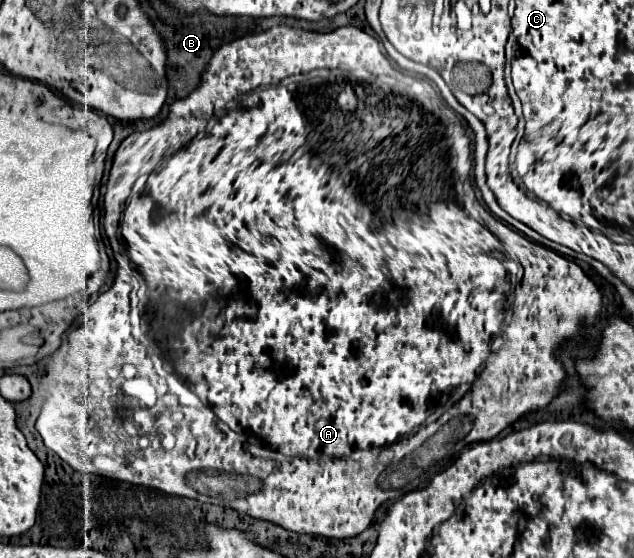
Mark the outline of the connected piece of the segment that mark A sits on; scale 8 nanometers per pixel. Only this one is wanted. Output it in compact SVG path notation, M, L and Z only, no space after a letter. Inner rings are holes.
M352 25L334 29L334 31L330 31L330 33L306 31L306 29L298 29L298 27L272 27L272 29L268 29L268 31L252 33L252 35L246 35L246 37L242 37L242 39L236 39L236 41L232 41L232 43L222 45L222 47L216 51L216 55L212 57L212 61L208 63L208 69L206 69L206 73L204 73L202 85L200 85L190 97L186 97L186 99L182 99L182 101L176 101L176 103L170 107L170 115L168 115L168 119L166 119L164 123L152 127L150 131L132 133L130 137L126 137L126 139L122 141L122 145L118 147L118 153L114 155L114 165L112 165L112 171L110 171L110 177L108 177L108 185L106 185L106 195L104 195L104 211L106 211L106 213L104 213L104 231L106 231L108 239L120 239L120 235L118 235L118 233L120 233L120 231L118 231L118 219L120 219L120 213L122 213L122 209L124 209L124 203L126 203L126 199L128 199L128 195L130 195L130 191L132 191L132 185L134 185L134 181L141 175L150 174L148 175L148 181L146 181L144 189L130 199L130 203L126 205L126 209L124 209L124 213L122 213L122 237L124 237L124 241L126 241L126 251L127 254L130 255L130 261L136 265L136 269L140 271L142 279L146 281L146 307L144 307L144 315L142 315L142 317L144 317L144 321L148 323L148 331L152 331L154 341L158 343L158 347L160 347L160 351L162 351L162 357L164 357L164 359L174 367L174 371L188 383L188 387L192 387L192 391L200 397L202 403L200 403L200 401L196 399L196 395L194 395L194 397L186 399L186 405L180 405L180 409L176 409L176 415L172 415L172 411L174 411L174 409L170 409L172 405L170 405L170 403L164 403L162 409L164 409L164 407L166 407L166 409L162 411L162 417L156 415L156 419L162 421L162 423L158 423L158 425L156 425L156 431L150 435L150 445L144 447L144 449L140 449L140 443L138 443L138 441L140 441L140 433L132 433L132 435L126 433L126 429L124 429L124 427L126 427L126 423L124 423L124 411L122 411L124 407L122 407L122 403L114 403L114 401L112 401L112 395L110 395L110 397L106 397L106 395L90 395L90 393L88 393L86 397L82 395L82 403L78 401L78 407L72 405L72 411L64 411L64 413L62 413L62 411L56 411L56 399L48 399L48 403L44 403L44 407L42 407L42 411L40 411L40 417L38 417L38 421L36 421L36 429L40 429L38 433L40 433L42 441L44 441L44 445L46 445L50 451L54 451L62 461L66 461L70 467L74 467L76 471L82 471L82 473L84 473L84 471L86 471L86 473L96 473L95 475L102 475L102 477L108 477L108 479L118 479L118 481L126 481L126 483L132 483L132 485L144 485L144 487L160 489L160 491L164 491L164 493L168 493L168 495L190 497L190 499L198 499L198 501L202 501L202 503L214 503L214 505L230 507L230 509L236 509L238 513L246 513L246 515L250 515L250 517L254 517L254 519L270 521L270 523L280 525L280 527L284 527L284 529L288 529L288 531L294 531L294 533L322 535L322 537L330 537L330 539L348 539L348 537L356 537L358 533L362 533L364 529L370 527L370 523L372 523L372 519L374 519L374 513L376 513L376 509L378 509L382 503L386 503L386 501L390 501L390 499L398 499L400 495L404 495L404 493L416 489L418 485L422 485L422 475L424 475L424 471L426 471L426 481L428 481L428 479L432 477L430 471L432 471L432 467L436 467L436 463L444 463L444 465L446 465L448 459L450 459L456 451L464 449L466 445L480 443L480 441L490 441L490 439L494 439L500 431L504 431L508 425L512 425L516 419L520 419L524 413L546 407L546 405L552 401L552 397L558 393L558 389L560 389L560 385L562 385L562 379L564 379L564 375L566 375L564 369L562 369L562 365L554 359L556 349L558 349L560 343L564 343L564 339L568 339L568 337L580 341L580 337L578 337L578 333L576 333L576 331L578 331L576 323L578 323L578 321L590 321L590 323L596 321L596 315L598 315L598 311L600 311L600 307L602 307L602 297L600 297L600 291L596 289L596 285L584 275L584 271L580 269L580 266L576 265L574 261L568 261L566 257L562 257L562 255L552 251L552 249L546 249L544 245L534 243L534 241L526 239L524 235L520 235L518 231L506 227L506 225L504 225L502 221L498 221L488 209L482 207L482 205L478 205L477 200L475 200L474 203L468 203L468 205L474 205L474 207L462 205L458 197L458 193L460 193L458 189L459 187L465 188L465 182L468 181L469 173L472 169L472 159L470 159L471 141L466 135L461 117L450 107L446 109L446 104L442 93L440 93L440 87L438 87L432 79L428 79L428 77L424 77L424 75L420 75L420 73L412 73L412 71L400 69L400 65L398 65L396 61L389 59L383 54L379 42L376 41L372 35L368 35L368 33L364 33L362 29L352 27ZM296 73L308 73L308 75L298 77L298 79L284 79L284 77L290 77L290 75L296 75ZM246 91L252 95L252 101L250 101L252 105L248 105L248 103L244 101L244 95L242 95L242 93L246 93ZM390 94L403 96L400 97L400 99L404 99L404 101L396 101L394 107L388 109L388 95ZM204 97L234 97L236 103L228 103L228 107L224 107L224 115L216 115L216 119L212 119L212 107L208 107L208 103L204 103ZM170 149L172 149L172 151L178 149L178 151L176 151L174 155L170 155L168 159L164 159ZM476 220L484 223L500 241L498 241L482 223L478 223ZM508 257L524 267L524 277L522 277L521 282L514 288L514 301L510 309L508 309L508 297L510 297L512 287L510 287L510 273L508 273L508 265L510 265L510 263L508 263L508 261L510 261ZM506 309L508 309L508 319L506 319L506 325L504 325L502 347L492 353L492 359L488 359L488 363L484 365L484 369L476 375L476 369L478 369L478 367L486 361L486 357L490 355L492 337L500 333L500 325L502 325L502 321L504 321ZM470 383L472 383L470 391L468 391L466 395L462 395L462 399L460 399L454 407L448 407L446 413L444 413L442 417L438 417L434 423L424 425L424 427L420 425L420 423L424 423L424 419L432 419L430 415L436 411L436 407L438 407L440 403L444 403L444 399L446 399L448 395L452 395L452 391L456 391L456 389L462 387L462 385L470 385ZM528 383L532 383L532 387L536 387L536 391L524 391L524 387L528 387ZM454 417L470 417L472 427L470 427L470 431L468 431L464 437L460 437L460 439L454 441L454 447L452 447L448 453L446 453L446 449L444 449L444 451L442 451L442 457L440 457L440 459L436 457L436 463L434 463L434 457L428 457L428 453L434 453L434 449L432 449L432 451L426 449L426 443L424 443L424 441L426 441L430 435L434 437L434 433L436 433L440 427L444 427L446 423L450 423ZM236 431L240 431L240 435L246 433L248 443L260 443L262 447L272 449L272 451L286 451L286 457L288 457L290 461L278 463L278 461L266 461L266 459L262 459L262 457L254 457L254 455L250 453L248 445L240 439L240 435L238 435ZM390 465L400 467L400 469L404 471L404 475L390 475ZM210 469L218 469L218 471L212 471L212 477L214 477L214 479L210 479L210 473L208 473L206 483L198 483L198 485L188 485L188 483L186 483L186 477L188 477L192 471L210 471ZM240 477L256 479L256 481L260 483L258 489L252 489L250 493L240 493L240 491L246 489L244 485L236 485L236 481L238 481Z

